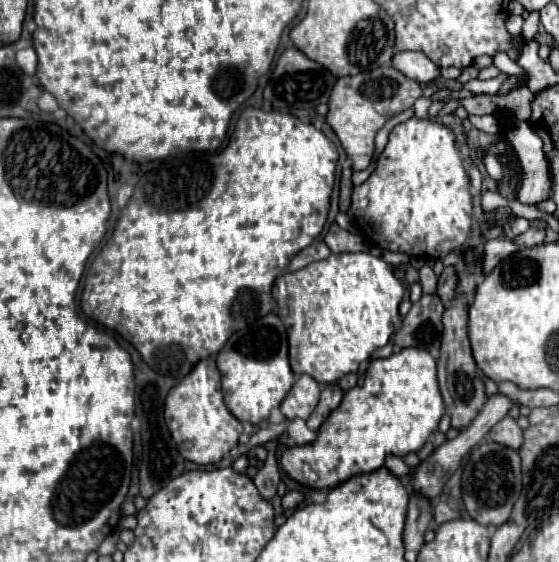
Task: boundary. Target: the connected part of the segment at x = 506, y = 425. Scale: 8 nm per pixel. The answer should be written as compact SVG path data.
M509 415L505 419L501 419L489 433L489 437L495 441L495 443L501 443L505 447L513 447L515 451L521 447L523 443L523 431L521 427L517 425L515 419L511 419Z

